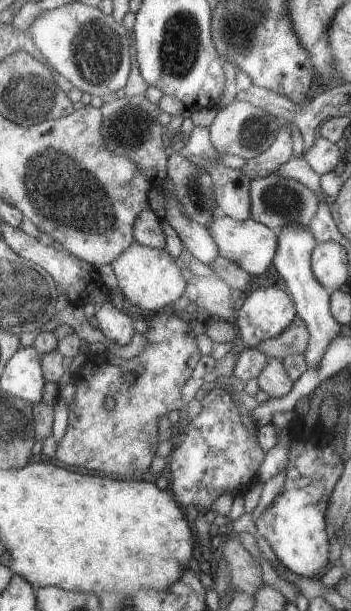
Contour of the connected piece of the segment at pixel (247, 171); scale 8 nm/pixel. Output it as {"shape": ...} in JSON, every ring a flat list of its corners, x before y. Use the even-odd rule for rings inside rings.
{"shape":[[279,122,274,142,258,156,247,159,240,169,250,180,272,174,280,164,292,157,292,140,288,127]]}

